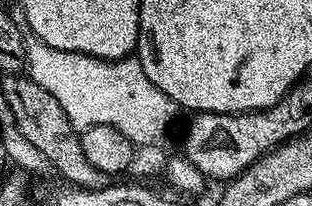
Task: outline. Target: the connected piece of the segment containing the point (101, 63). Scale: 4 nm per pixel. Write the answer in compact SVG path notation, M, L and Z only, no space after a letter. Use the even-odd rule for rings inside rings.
M35 36L25 41L24 56L27 77L32 78L34 84L42 84L42 88L62 104L62 112L66 112L70 124L77 131L106 124L118 128L118 132L130 139L133 146L143 148L162 141L178 113L176 103L154 84L154 80L150 80L150 76L146 76L139 58L135 56L108 62L105 58L52 48Z

